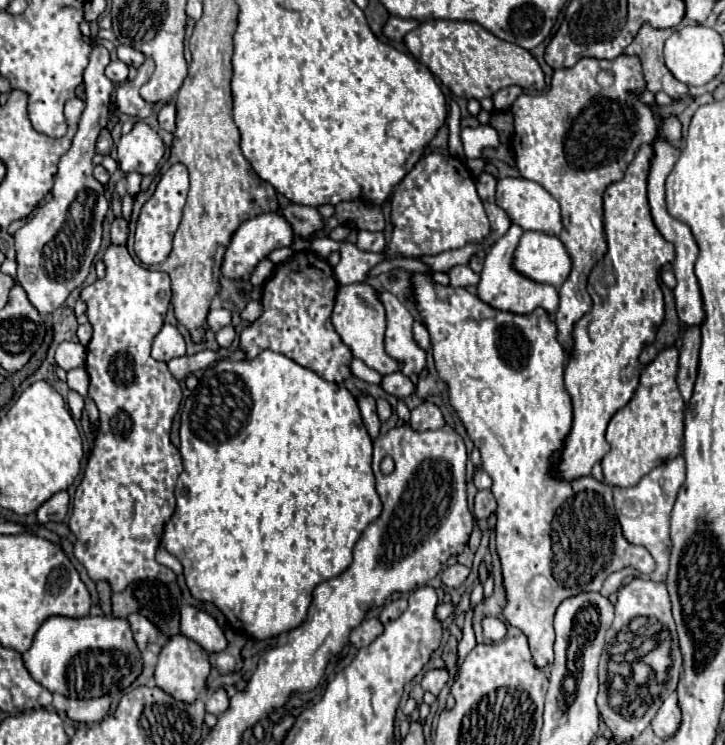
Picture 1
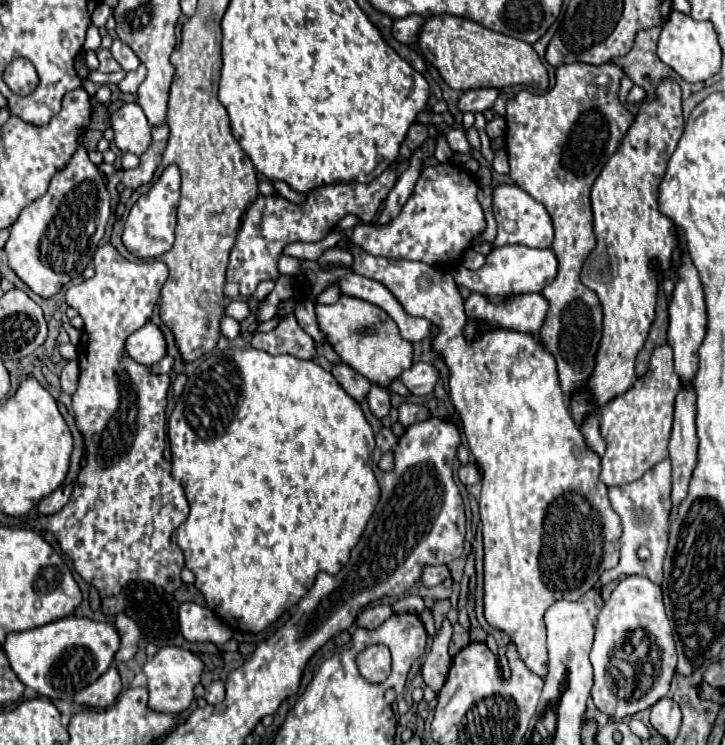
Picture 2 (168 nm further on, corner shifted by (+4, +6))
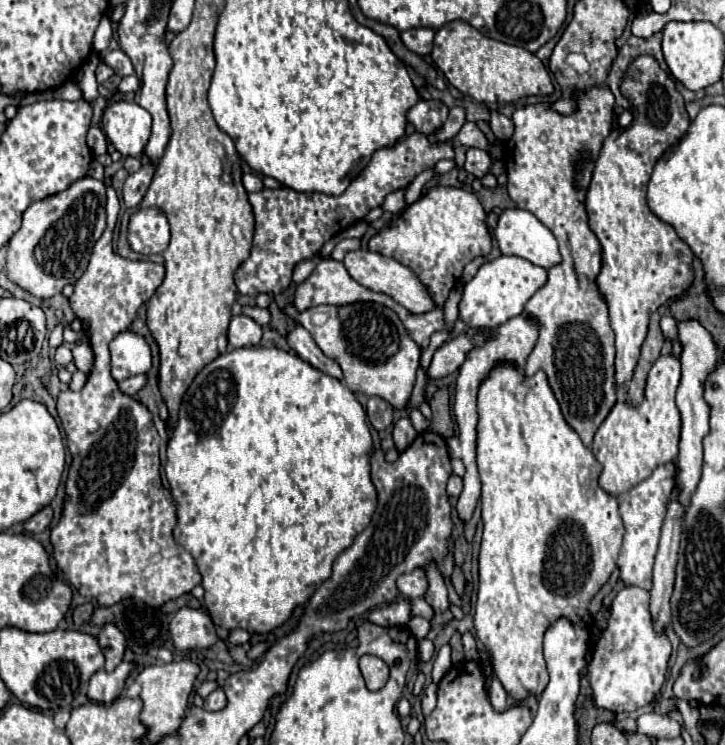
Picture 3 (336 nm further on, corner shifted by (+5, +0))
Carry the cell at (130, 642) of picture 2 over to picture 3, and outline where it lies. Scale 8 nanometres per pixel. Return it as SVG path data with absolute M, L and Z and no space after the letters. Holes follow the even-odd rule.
M108 623L102 627L102 633L98 635L98 643L104 651L106 657L106 671L116 669L116 665L120 665L124 651L126 651L126 641L124 641L124 633L120 633L120 629L116 629L116 625Z

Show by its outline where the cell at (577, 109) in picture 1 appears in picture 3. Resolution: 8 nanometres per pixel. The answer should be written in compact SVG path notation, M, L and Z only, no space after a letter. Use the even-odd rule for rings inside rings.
M596 85L584 93L576 95L576 111L570 115L562 115L550 109L548 103L526 105L516 109L512 115L514 135L506 143L505 165L508 195L516 203L516 207L534 213L558 239L562 261L548 271L548 281L542 289L538 289L532 299L526 303L526 313L536 317L540 325L540 337L536 347L532 349L524 371L526 375L544 369L550 381L550 387L562 407L562 415L566 423L580 435L586 447L592 445L592 437L600 423L606 419L608 411L616 403L614 389L614 333L608 323L608 309L604 299L596 289L596 275L600 271L600 243L596 235L588 227L588 215L584 209L584 199L588 185L592 181L592 171L596 159L600 155L602 143L612 129L612 109L614 95L608 85Z

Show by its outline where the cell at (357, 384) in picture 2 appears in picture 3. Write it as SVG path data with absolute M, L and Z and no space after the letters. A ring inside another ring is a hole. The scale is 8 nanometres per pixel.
M296 327L294 331L288 333L288 345L300 355L300 359L304 359L306 363L310 363L312 367L320 369L322 373L336 377L338 381L344 379L340 365L336 365L336 361L332 361L330 357L326 357L320 347L314 343L314 339L310 337L310 333L304 327Z

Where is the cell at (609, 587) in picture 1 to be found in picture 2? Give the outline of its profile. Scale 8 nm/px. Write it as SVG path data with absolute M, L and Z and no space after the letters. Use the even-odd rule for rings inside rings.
M663 459L655 467L651 467L641 479L609 489L611 507L621 517L621 525L623 525L621 561L617 567L613 567L601 575L599 585L619 579L621 575L643 575L643 577L651 579L655 585L661 585L663 559L665 559L667 535L669 535L669 491L671 491L671 463L669 463L669 459ZM641 545L649 547L649 551L651 551L649 559L639 559L637 549Z

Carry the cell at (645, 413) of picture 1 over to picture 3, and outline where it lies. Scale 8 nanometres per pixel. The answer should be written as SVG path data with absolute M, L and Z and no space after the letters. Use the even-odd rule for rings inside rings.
M662 353L648 373L644 401L640 405L618 401L596 431L592 451L604 467L600 473L600 487L606 493L626 493L634 485L644 481L658 465L670 463L678 457L680 413L674 403L678 381L680 361L668 353Z

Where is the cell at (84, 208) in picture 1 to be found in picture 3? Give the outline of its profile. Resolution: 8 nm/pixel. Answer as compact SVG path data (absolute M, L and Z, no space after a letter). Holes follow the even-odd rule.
M82 177L68 189L34 201L24 217L22 227L8 241L6 275L18 287L40 299L58 295L64 285L76 283L88 267L94 243L106 229L106 185L94 177Z

